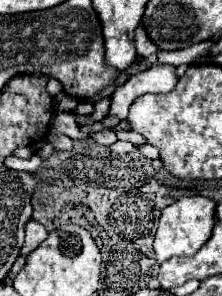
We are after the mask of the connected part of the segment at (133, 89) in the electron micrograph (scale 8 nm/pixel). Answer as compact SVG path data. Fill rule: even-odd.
M156 64L148 68L146 72L138 72L130 76L124 84L116 86L112 94L112 106L108 116L116 116L120 120L126 118L130 104L148 92L172 92L176 88L178 76L176 76L176 66L170 64Z

